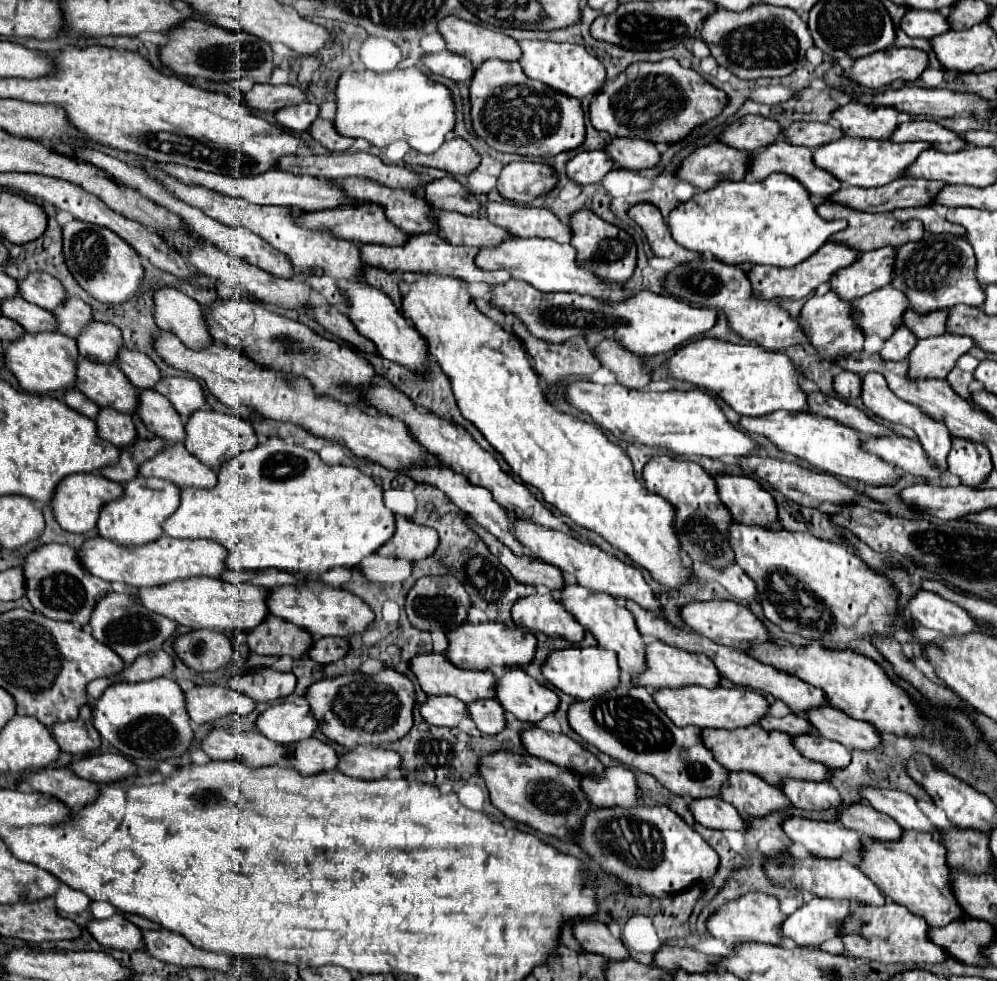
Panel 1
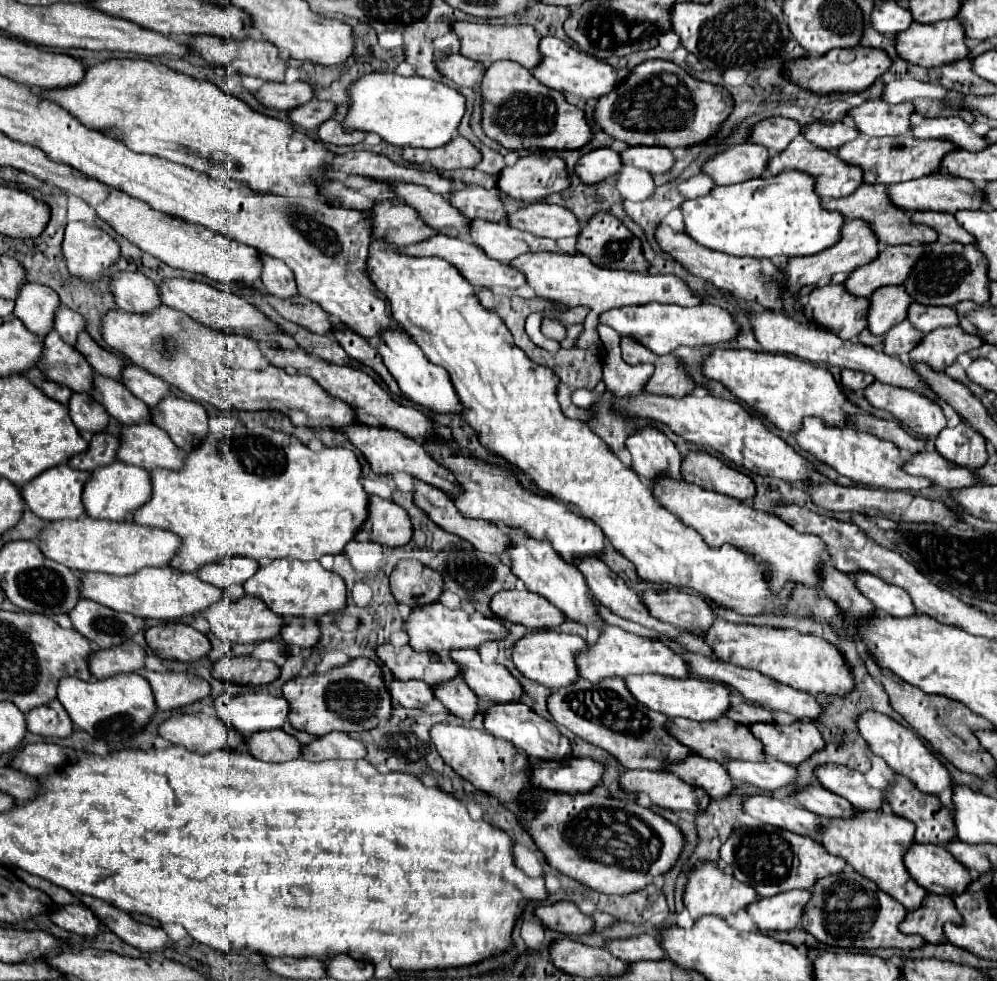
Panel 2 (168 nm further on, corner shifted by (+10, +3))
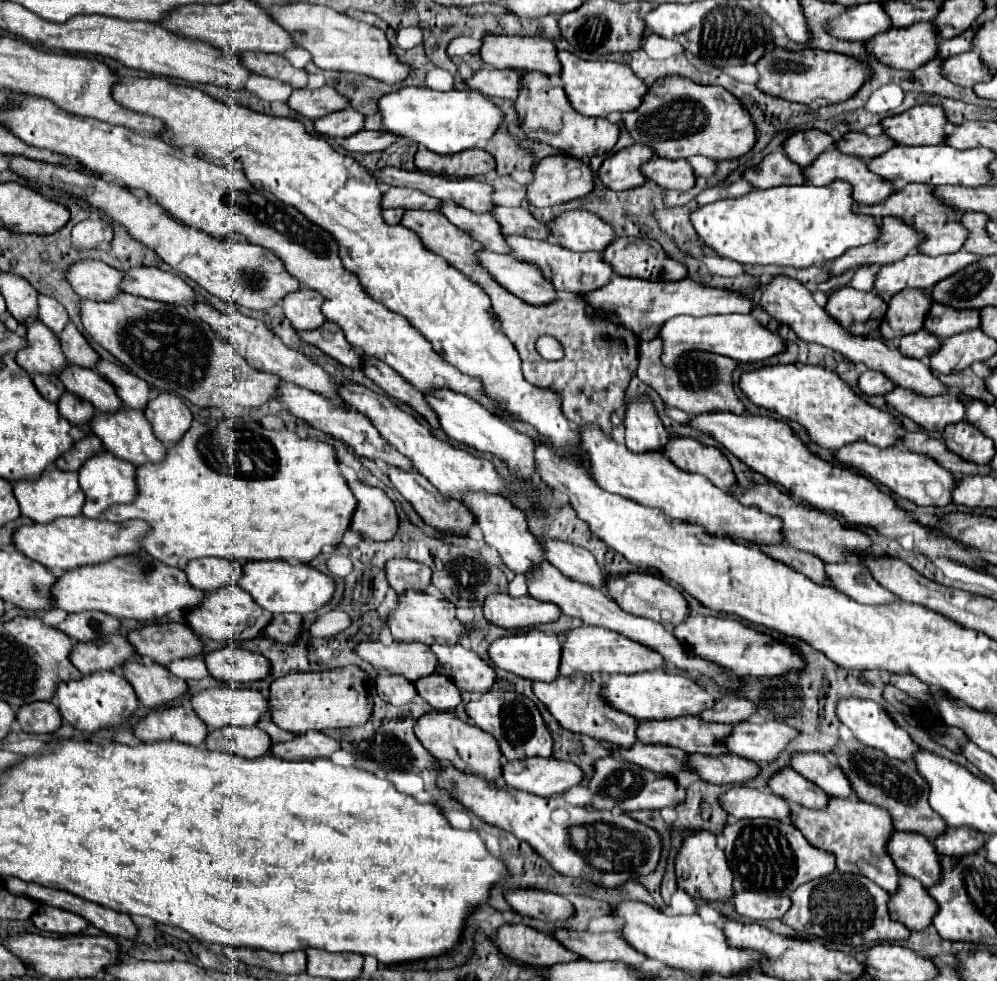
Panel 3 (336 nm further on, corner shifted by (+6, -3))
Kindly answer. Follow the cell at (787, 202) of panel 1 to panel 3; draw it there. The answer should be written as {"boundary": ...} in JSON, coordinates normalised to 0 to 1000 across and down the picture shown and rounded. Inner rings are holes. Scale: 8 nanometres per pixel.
{"boundary":[[[841,182],[824,191],[784,189],[756,193],[740,203],[706,209],[692,219],[692,225],[712,254],[746,270],[824,270],[881,242],[881,225],[855,215],[853,189]]]}

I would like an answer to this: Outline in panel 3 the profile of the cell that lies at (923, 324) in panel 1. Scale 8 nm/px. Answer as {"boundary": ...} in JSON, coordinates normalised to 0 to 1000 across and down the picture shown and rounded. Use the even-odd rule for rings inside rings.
{"boundary":[[[937,309],[927,325],[927,335],[939,341],[941,346],[951,346],[959,339],[979,335],[983,331],[981,315],[955,315],[949,311]]]}

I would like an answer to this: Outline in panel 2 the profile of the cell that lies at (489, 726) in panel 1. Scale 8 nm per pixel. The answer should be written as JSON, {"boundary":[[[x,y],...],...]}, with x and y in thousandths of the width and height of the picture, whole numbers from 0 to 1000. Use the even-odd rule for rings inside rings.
{"boundary":[[[455,690],[451,694],[445,694],[437,700],[433,700],[435,710],[447,721],[451,723],[457,731],[461,733],[473,733],[477,727],[477,708],[473,706],[473,702],[469,702],[469,698],[465,698],[463,690]]]}

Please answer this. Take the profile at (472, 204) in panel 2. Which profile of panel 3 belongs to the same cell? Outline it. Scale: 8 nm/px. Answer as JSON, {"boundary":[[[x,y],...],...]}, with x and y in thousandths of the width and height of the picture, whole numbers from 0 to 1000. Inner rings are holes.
{"boundary":[[[493,211],[493,221],[502,227],[502,235],[508,240],[526,240],[534,244],[548,244],[548,231],[540,227],[530,213],[524,211]]]}

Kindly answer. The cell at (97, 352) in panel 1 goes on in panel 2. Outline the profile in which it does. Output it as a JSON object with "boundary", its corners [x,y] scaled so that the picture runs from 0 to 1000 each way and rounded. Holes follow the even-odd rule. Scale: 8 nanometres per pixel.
{"boundary":[[[60,311],[54,319],[54,335],[60,339],[60,344],[68,352],[74,352],[78,339],[84,337],[84,325],[80,325],[80,321],[76,317]]]}

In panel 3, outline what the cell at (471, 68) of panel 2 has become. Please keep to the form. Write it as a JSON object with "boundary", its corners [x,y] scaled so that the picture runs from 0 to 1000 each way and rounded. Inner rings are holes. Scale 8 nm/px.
{"boundary":[[[483,68],[473,74],[471,81],[465,85],[473,93],[481,93],[487,99],[499,99],[499,101],[512,101],[516,103],[520,97],[520,81],[522,74],[518,70],[495,70],[495,68]]]}

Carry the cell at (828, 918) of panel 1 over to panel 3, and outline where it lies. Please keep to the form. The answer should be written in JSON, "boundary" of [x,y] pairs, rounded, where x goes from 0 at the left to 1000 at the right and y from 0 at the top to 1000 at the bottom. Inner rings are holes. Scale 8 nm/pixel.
{"boundary":[[[744,908],[736,912],[736,923],[738,929],[752,939],[770,939],[784,937],[794,918],[790,914],[768,914],[764,910]]]}

